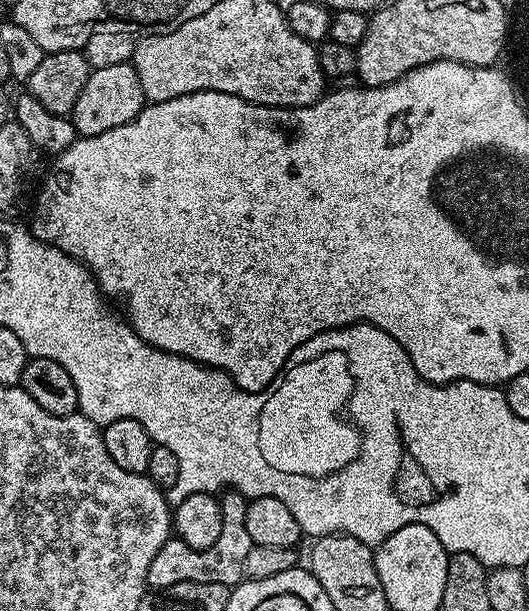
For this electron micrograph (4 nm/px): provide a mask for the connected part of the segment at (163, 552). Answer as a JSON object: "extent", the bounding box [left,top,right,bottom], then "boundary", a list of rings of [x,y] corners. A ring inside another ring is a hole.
{"extent":[146,491,255,591],"boundary":[[[226,491],[221,494],[222,526],[220,539],[207,549],[193,549],[182,541],[171,539],[156,551],[152,564],[148,567],[146,584],[151,590],[161,591],[176,583],[220,583],[235,586],[246,577],[244,561],[248,559],[248,551],[255,547],[252,535],[248,535],[248,500],[242,493]]]}

